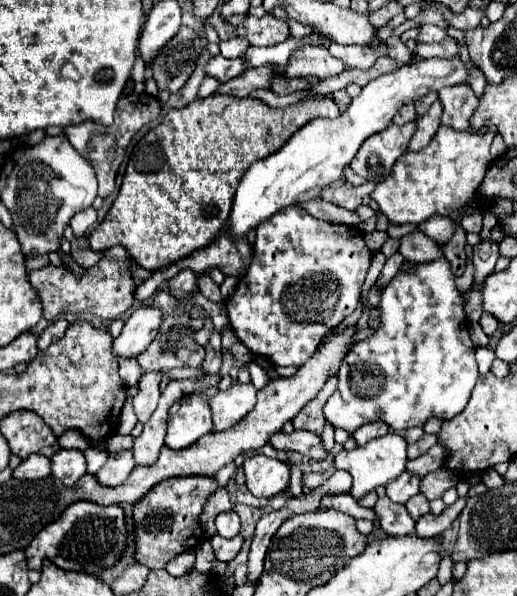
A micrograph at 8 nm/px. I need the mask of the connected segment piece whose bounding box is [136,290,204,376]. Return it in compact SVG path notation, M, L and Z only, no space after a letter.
M160 290L156 296L154 296L154 306L158 306L164 314L166 314L166 320L158 332L158 336L154 338L154 342L136 356L138 360L138 366L140 366L140 376L144 376L146 372L152 372L152 370L172 370L172 368L180 368L180 366L200 366L204 362L204 346L198 346L194 344L192 340L186 340L186 334L194 334L194 330L188 326L188 314L184 312L184 316L176 316L174 314L174 304L176 300L170 296L168 290Z

